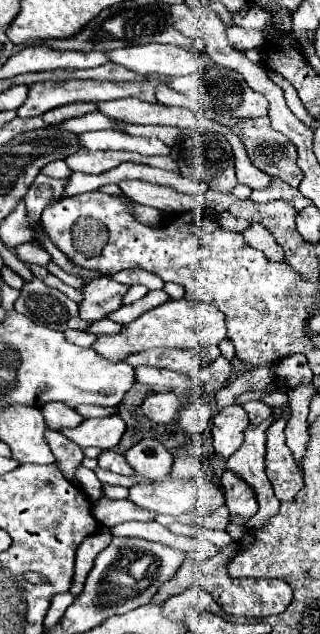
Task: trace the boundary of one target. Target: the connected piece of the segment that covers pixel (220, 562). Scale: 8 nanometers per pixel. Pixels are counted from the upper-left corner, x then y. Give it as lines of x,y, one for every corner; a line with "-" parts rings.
231,543
229,547
223,547
215,557
197,563
193,559
185,559
185,563
179,567
179,571
175,573
175,577
171,581
167,581
167,585
163,587
163,591
159,591
159,595
155,595
153,603
163,603
169,597
185,591
187,587
199,585
205,591
209,591
213,595
213,599
223,607
225,613
235,615
235,617
269,617
269,615
277,615
283,613
291,599
293,599
293,591
291,587
281,581
281,579
231,579
227,575
227,563
231,561
231,555
235,553
235,543

